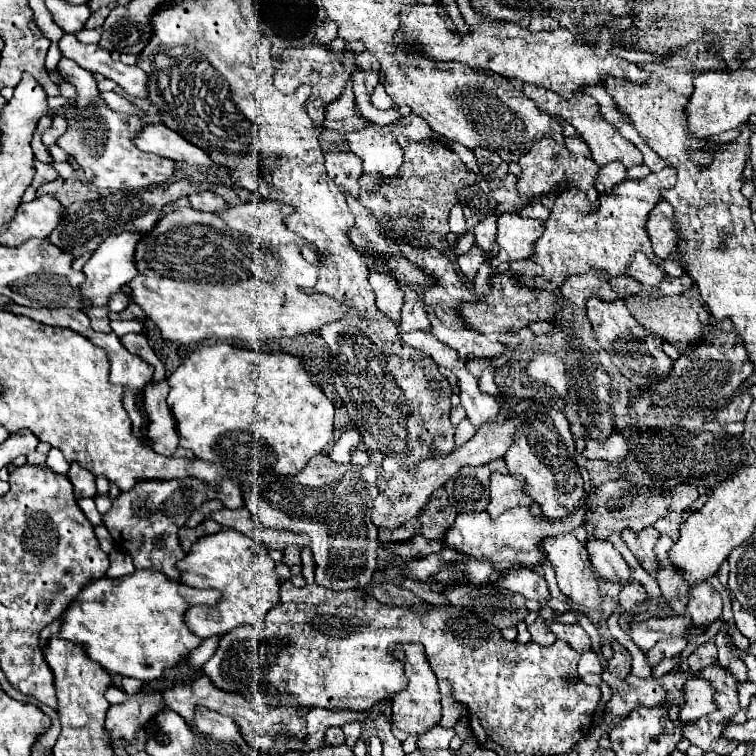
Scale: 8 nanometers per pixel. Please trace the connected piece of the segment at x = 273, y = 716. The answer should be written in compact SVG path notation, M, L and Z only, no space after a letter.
M200 675L190 685L174 685L170 689L166 689L162 693L162 701L168 709L182 715L186 719L186 723L190 723L190 725L194 725L194 715L196 715L198 707L206 707L210 711L232 717L236 721L236 725L240 727L240 733L244 735L244 739L254 749L258 749L258 739L262 735L270 735L270 737L276 737L278 733L288 733L292 737L306 735L306 721L304 721L304 717L300 717L298 707L294 707L288 701L288 695L280 693L274 687L266 687L264 693L260 693L260 691L246 691L242 695L240 693L224 693L224 691L216 689L208 677Z

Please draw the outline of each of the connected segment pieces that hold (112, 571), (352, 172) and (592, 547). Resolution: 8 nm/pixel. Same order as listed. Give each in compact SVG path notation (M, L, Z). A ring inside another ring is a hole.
M112 549L108 557L110 557L110 569L106 571L106 577L124 577L134 573L134 563L130 561L130 555Z
M326 151L324 153L328 177L352 197L358 195L358 179L362 175L362 161L350 151Z
M594 535L588 537L586 541L586 551L590 557L590 565L596 573L596 577L608 579L608 581L622 581L626 583L628 577L628 565L622 559L622 555L612 547L612 543L596 539Z

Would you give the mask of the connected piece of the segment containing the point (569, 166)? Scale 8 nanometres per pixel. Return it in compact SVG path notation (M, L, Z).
M544 135L542 139L538 139L530 151L526 151L520 157L520 167L522 167L522 175L518 179L518 191L524 197L538 197L538 195L546 195L556 191L556 187L578 187L582 191L586 191L588 199L592 201L592 207L598 205L598 191L594 187L596 177L600 167L592 161L590 151L584 143L582 137L564 137L564 143L556 143L552 135Z

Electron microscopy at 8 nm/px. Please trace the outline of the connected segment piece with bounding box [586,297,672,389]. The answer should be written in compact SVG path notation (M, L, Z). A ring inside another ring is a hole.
M590 297L586 301L586 315L592 323L592 329L598 337L598 343L612 355L612 363L620 367L620 373L628 377L628 385L632 389L648 387L670 373L672 359L662 351L662 339L656 333L650 333L642 327L626 309L624 301L602 301L598 297Z

